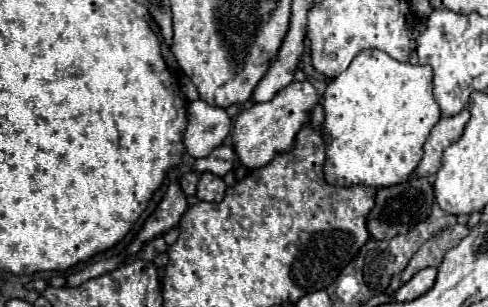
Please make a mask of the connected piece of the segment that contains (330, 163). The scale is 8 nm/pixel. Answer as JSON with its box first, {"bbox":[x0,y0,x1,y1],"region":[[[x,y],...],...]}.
{"bbox":[322,50,440,188],"region":[[[362,50],[348,70],[328,84],[322,96],[322,108],[326,112],[322,124],[322,138],[326,146],[324,176],[328,184],[386,188],[406,182],[414,174],[422,160],[424,140],[440,120],[440,106],[432,96],[432,76],[430,66],[398,62],[382,50]]]}

